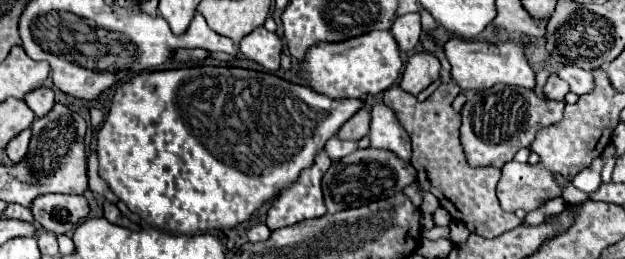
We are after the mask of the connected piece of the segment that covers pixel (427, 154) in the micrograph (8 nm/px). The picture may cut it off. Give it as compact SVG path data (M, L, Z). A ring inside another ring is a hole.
M424 33L422 35L422 45L426 51L438 53L436 57L442 63L442 85L426 99L418 101L414 95L402 91L400 87L390 87L384 93L384 103L394 109L400 125L408 131L412 139L412 165L416 169L416 183L410 185L410 189L404 189L404 193L410 197L410 201L418 207L422 203L422 197L418 189L432 191L440 205L452 215L454 221L462 221L470 233L478 233L482 237L496 237L502 235L504 231L510 231L522 223L514 213L504 213L498 205L496 197L496 183L500 179L500 169L496 167L480 167L474 169L466 163L464 151L460 145L460 115L452 109L452 101L458 97L460 87L452 81L450 77L450 65L444 59L444 53L438 51L432 43L432 39Z

